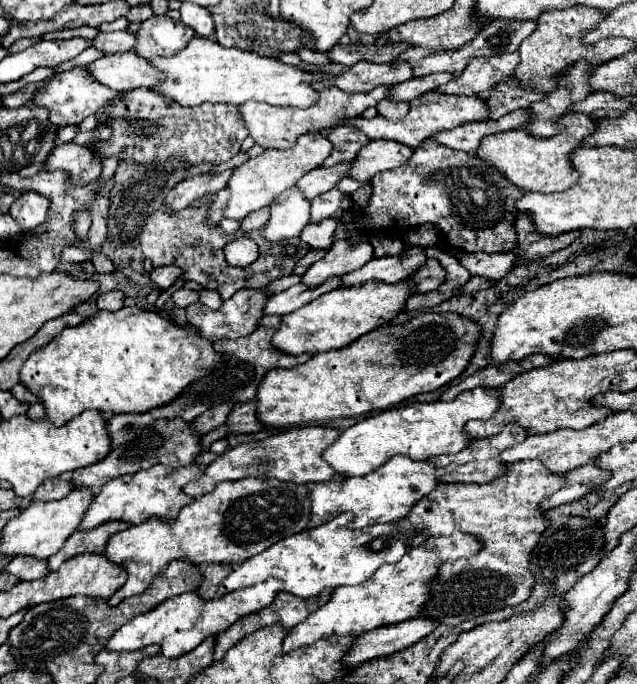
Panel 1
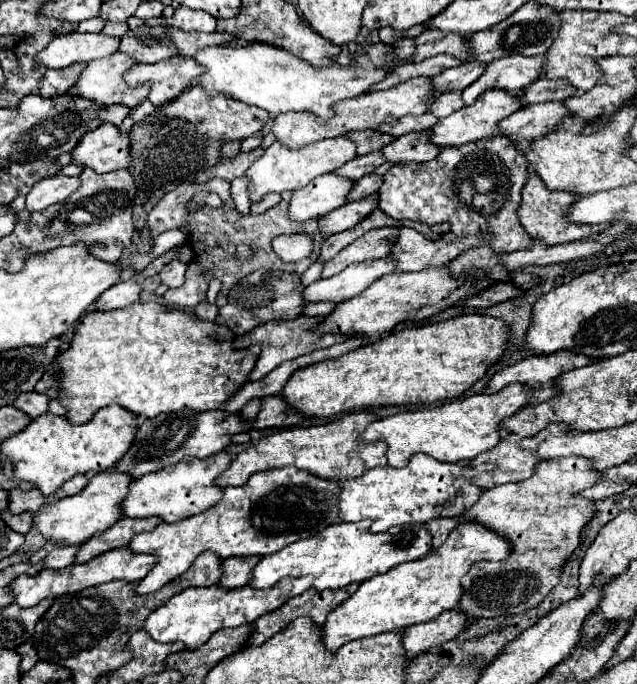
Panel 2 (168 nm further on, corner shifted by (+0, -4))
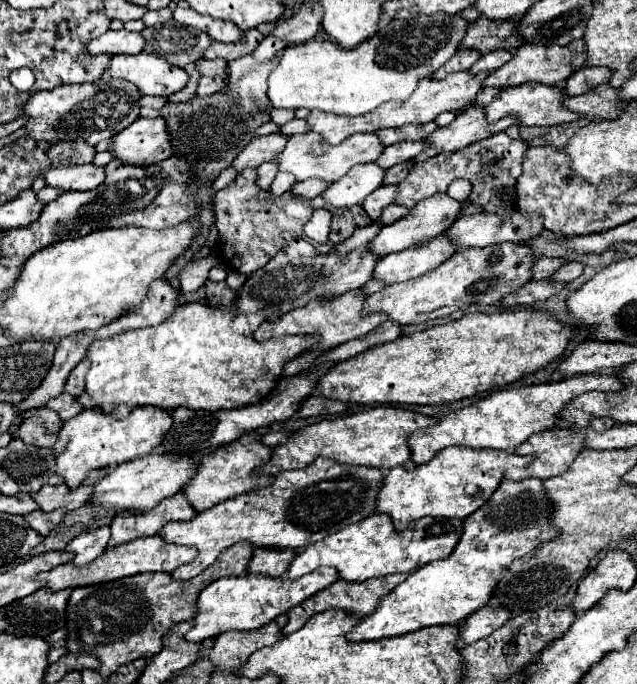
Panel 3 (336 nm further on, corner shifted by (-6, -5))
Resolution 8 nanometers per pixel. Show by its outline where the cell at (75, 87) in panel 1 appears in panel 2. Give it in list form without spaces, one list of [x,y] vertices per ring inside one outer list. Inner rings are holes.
[[[113,53],[113,57],[107,57],[107,59],[97,59],[97,61],[91,61],[87,63],[87,67],[83,69],[81,77],[77,79],[77,83],[73,85],[73,95],[75,97],[83,97],[87,101],[95,101],[103,107],[109,107],[109,105],[125,105],[129,109],[137,107],[145,97],[147,97],[147,85],[143,87],[137,87],[137,89],[131,89],[125,85],[123,81],[123,71],[127,71],[131,65],[135,65],[135,61],[123,53]]]

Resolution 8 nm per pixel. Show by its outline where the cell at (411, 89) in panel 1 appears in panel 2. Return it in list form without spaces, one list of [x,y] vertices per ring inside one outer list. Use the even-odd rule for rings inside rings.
[[[469,63],[469,65],[461,65],[461,67],[451,67],[451,69],[445,69],[443,73],[439,73],[439,77],[433,77],[431,85],[439,93],[463,91],[467,85],[471,85],[483,73],[483,69],[485,69],[485,65],[481,65],[481,63]]]

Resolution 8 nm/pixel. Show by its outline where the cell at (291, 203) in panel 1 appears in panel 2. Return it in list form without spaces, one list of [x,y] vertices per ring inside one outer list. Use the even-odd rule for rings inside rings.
[[[333,173],[317,177],[315,181],[311,181],[311,185],[293,191],[289,201],[289,219],[303,225],[309,219],[323,217],[325,213],[345,203],[345,195],[351,187],[351,181]]]

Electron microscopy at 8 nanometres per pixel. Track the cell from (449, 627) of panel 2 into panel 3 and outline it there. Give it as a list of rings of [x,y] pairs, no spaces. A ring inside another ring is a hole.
[[[485,606],[485,608],[477,610],[475,614],[471,614],[469,616],[469,622],[459,628],[459,638],[465,644],[471,644],[471,642],[481,640],[481,638],[487,638],[497,628],[501,628],[509,618],[511,618],[511,612],[509,610]]]

